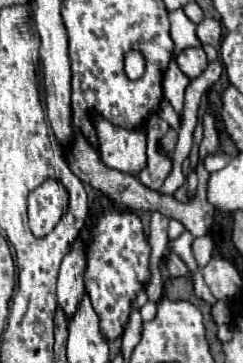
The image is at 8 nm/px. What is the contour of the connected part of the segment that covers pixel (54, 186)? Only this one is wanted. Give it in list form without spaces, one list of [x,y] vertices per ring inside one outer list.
[[[46,180],[28,196],[28,218],[34,236],[46,236],[68,208],[68,194],[56,180]]]

